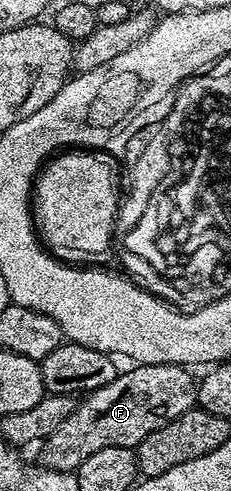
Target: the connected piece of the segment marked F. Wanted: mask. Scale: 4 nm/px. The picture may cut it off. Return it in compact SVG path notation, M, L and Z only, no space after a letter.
M136 364L129 372L121 371L114 382L87 393L70 418L39 445L39 467L75 472L90 454L98 454L98 450L106 450L106 446L134 450L146 434L154 434L154 430L166 426L166 422L174 422L178 414L197 407L198 380L188 372L191 371L182 364Z

